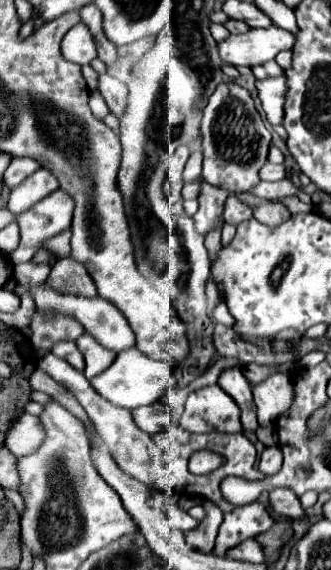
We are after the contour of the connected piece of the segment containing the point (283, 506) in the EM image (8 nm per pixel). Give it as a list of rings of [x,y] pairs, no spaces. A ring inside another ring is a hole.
[[[283,487],[273,489],[269,493],[269,503],[283,517],[289,517],[289,519],[305,519],[305,509],[301,507],[299,497],[289,487],[285,487],[285,489]]]

